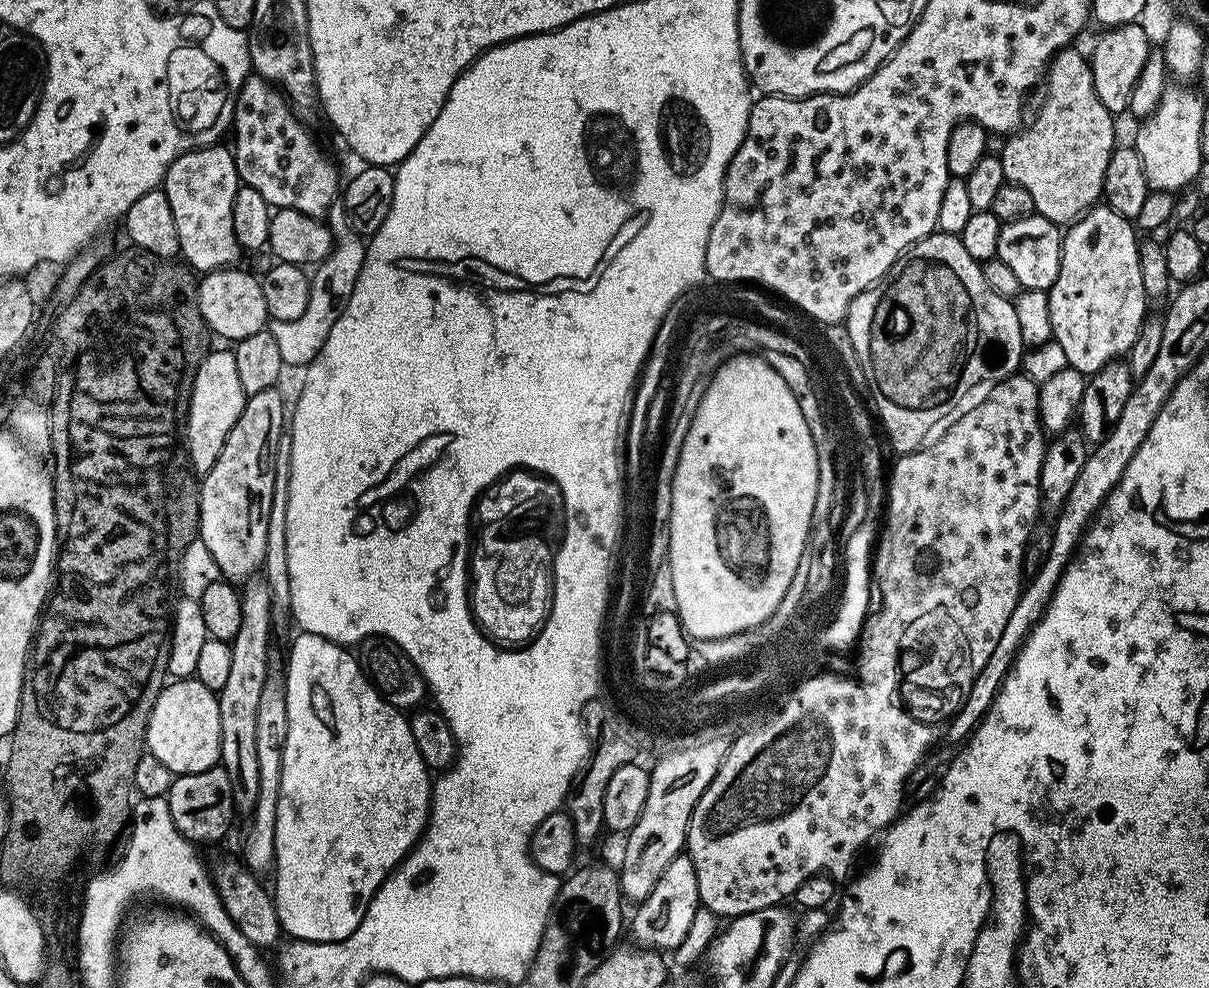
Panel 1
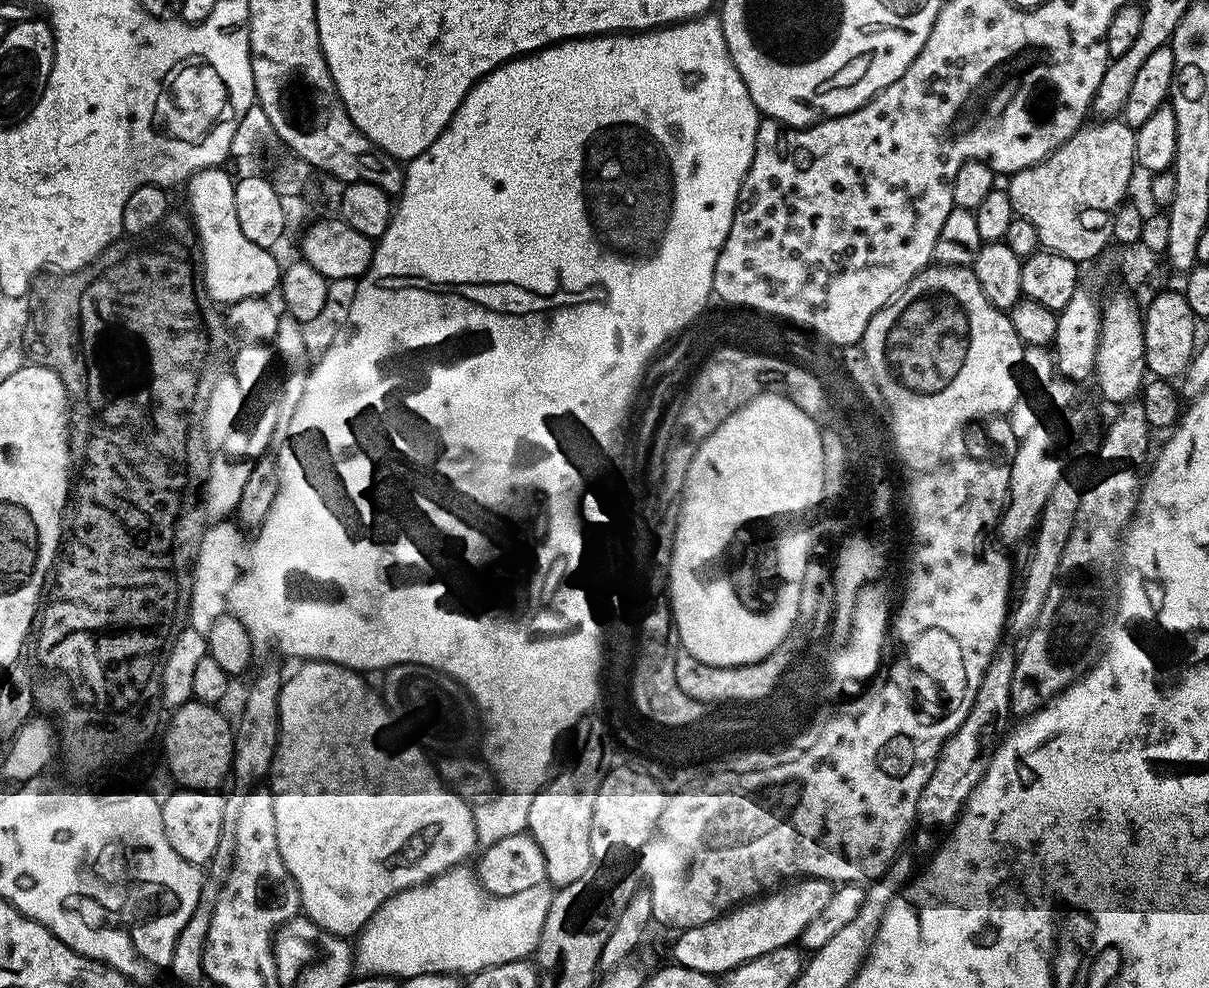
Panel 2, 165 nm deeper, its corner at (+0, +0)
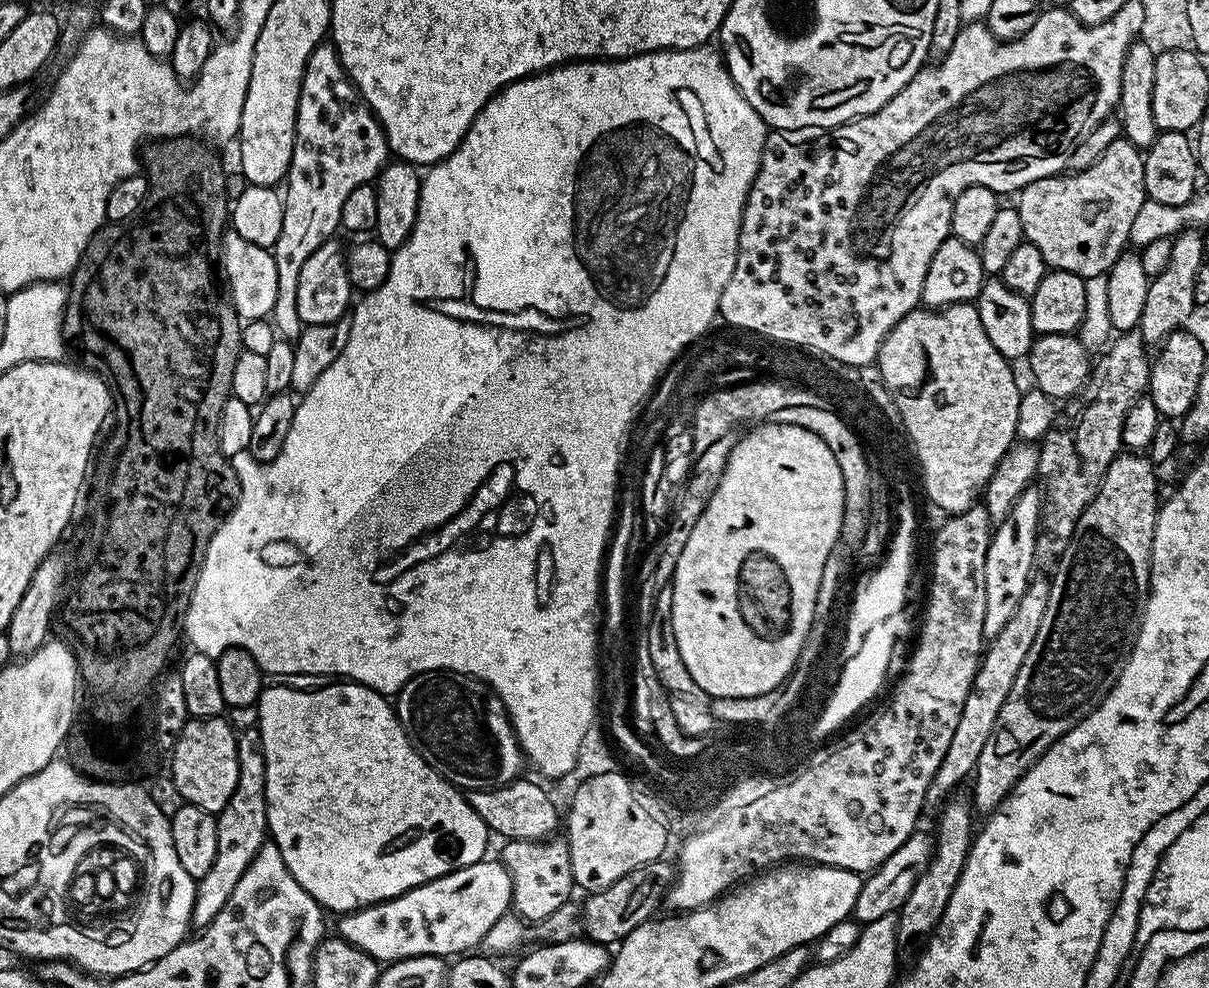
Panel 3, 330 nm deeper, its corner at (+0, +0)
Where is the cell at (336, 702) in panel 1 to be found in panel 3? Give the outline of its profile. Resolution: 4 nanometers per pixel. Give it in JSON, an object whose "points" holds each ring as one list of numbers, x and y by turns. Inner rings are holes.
{"points":[[276,682,273,688,272,685,265,687,254,708,254,712,260,715,258,727,266,758,268,830,271,843,276,844,278,850,282,850,282,862,286,862,290,874,298,878,298,886,302,886,306,894,314,897,321,909,329,913,336,912,335,914,359,912,362,908,393,900,426,882,485,859,487,852,484,851,487,850,490,839,488,827,468,804,467,795,445,776,436,773,422,758,422,754,418,754,406,730,400,725,395,707,385,697,373,688,355,682,328,682,325,683,328,684,325,688,287,688,284,684,287,683]]}

